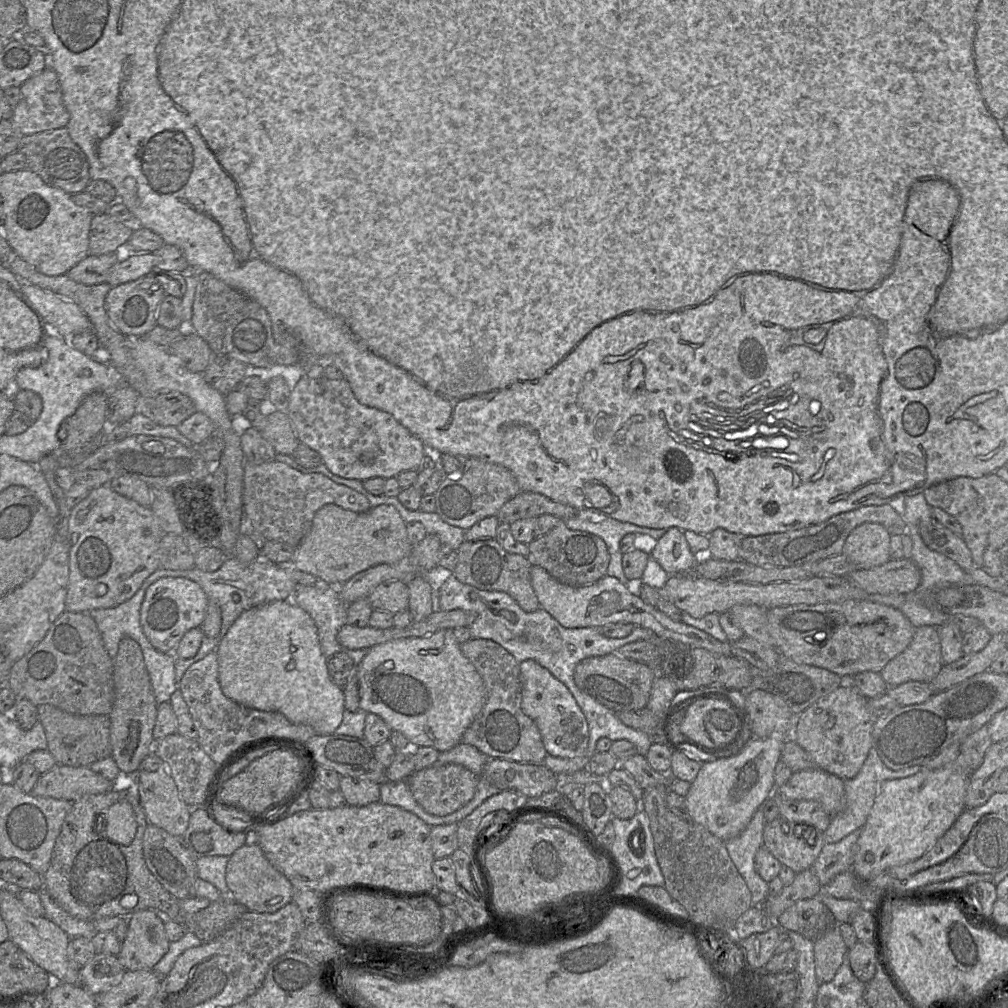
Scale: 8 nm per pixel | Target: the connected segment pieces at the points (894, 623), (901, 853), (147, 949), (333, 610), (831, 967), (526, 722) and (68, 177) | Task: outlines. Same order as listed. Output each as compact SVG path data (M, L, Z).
M868 600L768 609L768 631L783 658L827 669L844 679L865 671L880 673L909 646L915 630L900 609Z
M943 767L883 781L857 840L854 874L862 881L870 881L888 868L920 858L966 810L968 780L954 767Z
M150 909L140 910L128 918L127 935L117 957L125 970L151 970L169 945L164 916Z
M317 577L315 586L297 586L293 592L291 601L304 609L314 620L322 653L329 659L334 654L346 652L357 666L365 657L368 649L347 649L337 640L337 634L341 627L346 624L348 605L340 598L338 592L342 584L328 584Z
M839 925L829 928L814 941L815 972L819 984L830 982L834 978L847 952Z
M469 639L460 644L465 657L481 675L486 687L486 701L467 728L462 742L475 746L489 757L526 764L543 764L548 754L536 723L521 708L520 666L514 656L498 643L487 639Z
M67 127L22 136L18 151L26 157L26 167L49 186L73 195L84 192L91 178L89 162L82 149L71 139Z

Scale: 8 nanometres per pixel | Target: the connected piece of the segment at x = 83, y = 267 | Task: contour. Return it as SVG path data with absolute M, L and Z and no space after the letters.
M116 253L104 255L89 254L72 267L67 275L75 282L84 285L98 285L107 283L107 279L118 263Z

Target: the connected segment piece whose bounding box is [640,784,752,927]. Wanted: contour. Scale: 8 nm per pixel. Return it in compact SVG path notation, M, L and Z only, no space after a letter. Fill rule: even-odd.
M668 784L643 790L640 808L649 818L664 888L687 910L691 919L716 927L733 927L734 922L752 907L752 895L732 862L725 842L703 826L690 819L682 819L668 809Z

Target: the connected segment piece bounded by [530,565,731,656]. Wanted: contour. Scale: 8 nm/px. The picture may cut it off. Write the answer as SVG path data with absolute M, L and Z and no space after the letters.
M532 565L530 574L540 608L547 611L565 628L602 627L613 623L628 623L651 630L661 640L671 640L688 647L702 648L717 655L731 656L731 644L728 641L720 642L702 630L673 621L653 606L644 603L615 577L605 575L593 584L571 587L560 583L539 566Z

